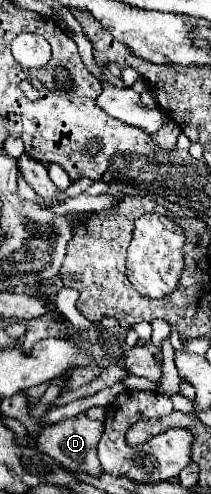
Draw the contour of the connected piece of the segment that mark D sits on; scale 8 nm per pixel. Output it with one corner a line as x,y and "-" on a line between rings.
78,414
76,418
68,418
68,420
62,420
58,424
52,424
52,426
44,426
40,438
34,442
30,440
28,444
54,456
54,460
58,460
60,464
64,464
68,470
74,470
74,472
86,472
90,476
100,476
102,474
102,468
100,468
100,462
96,458
96,444
102,436
102,428
104,424
100,420
90,420
86,414

